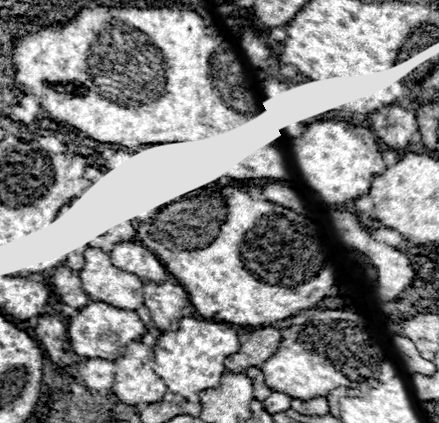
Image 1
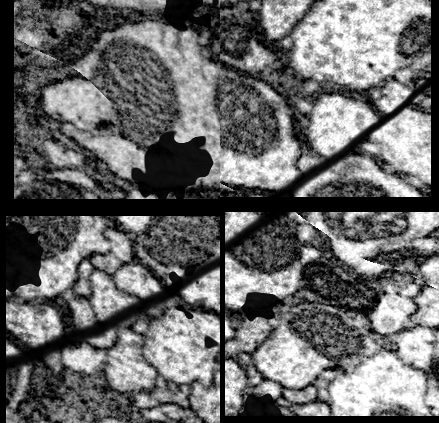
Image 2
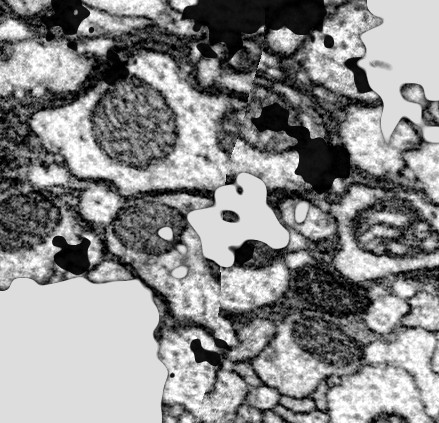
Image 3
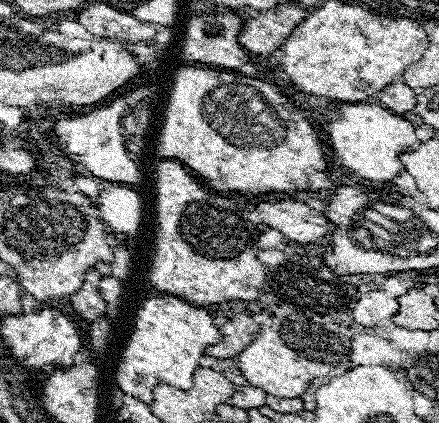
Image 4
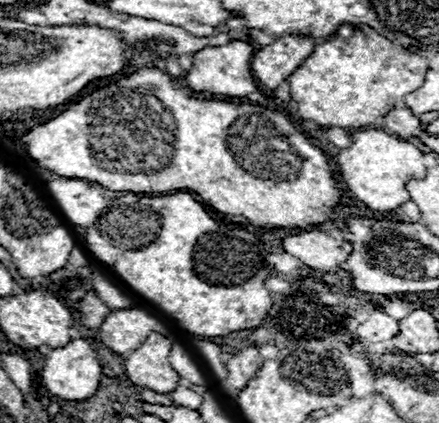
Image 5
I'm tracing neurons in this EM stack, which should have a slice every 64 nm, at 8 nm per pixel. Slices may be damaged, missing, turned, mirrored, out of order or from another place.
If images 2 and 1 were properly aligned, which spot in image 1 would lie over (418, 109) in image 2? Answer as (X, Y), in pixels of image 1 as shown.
(435, 163)

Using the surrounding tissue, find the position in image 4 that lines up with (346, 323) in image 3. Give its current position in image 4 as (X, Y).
(331, 320)

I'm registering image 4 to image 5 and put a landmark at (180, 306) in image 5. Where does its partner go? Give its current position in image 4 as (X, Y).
(168, 271)

